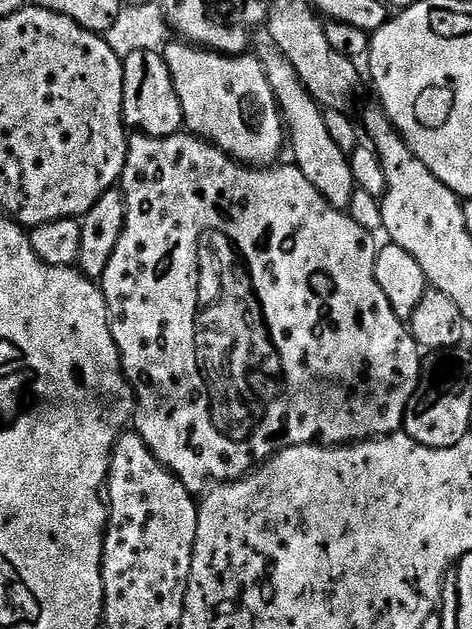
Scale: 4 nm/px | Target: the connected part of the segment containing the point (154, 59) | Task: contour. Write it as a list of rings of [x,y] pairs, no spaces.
[[[132,52],[132,56],[122,59],[122,119],[131,131],[167,138],[183,129],[182,105],[176,96],[176,84],[168,68],[165,57],[159,52]]]

